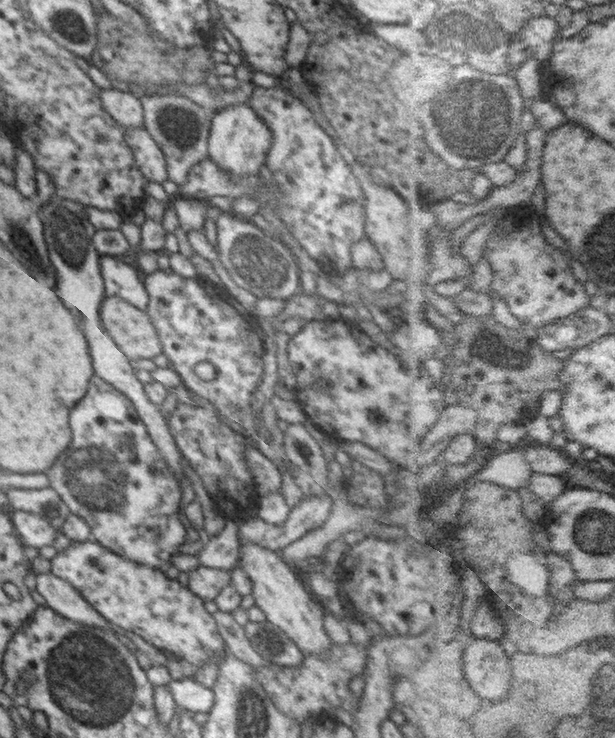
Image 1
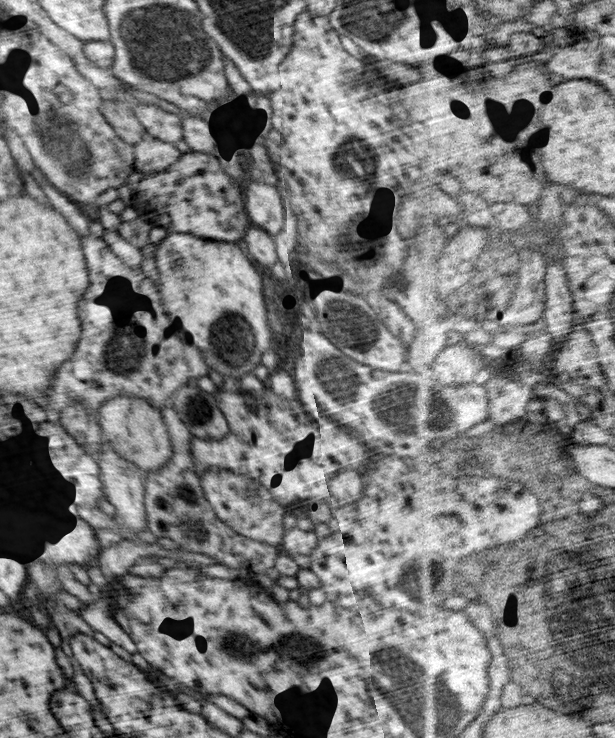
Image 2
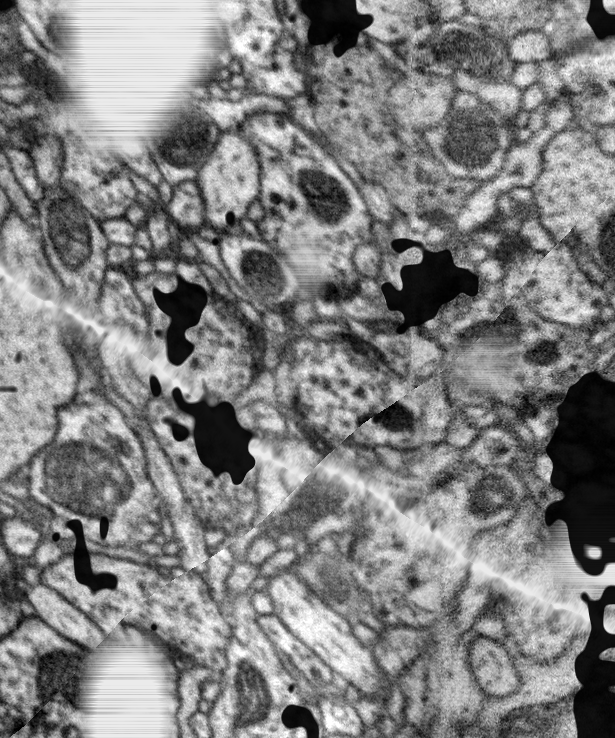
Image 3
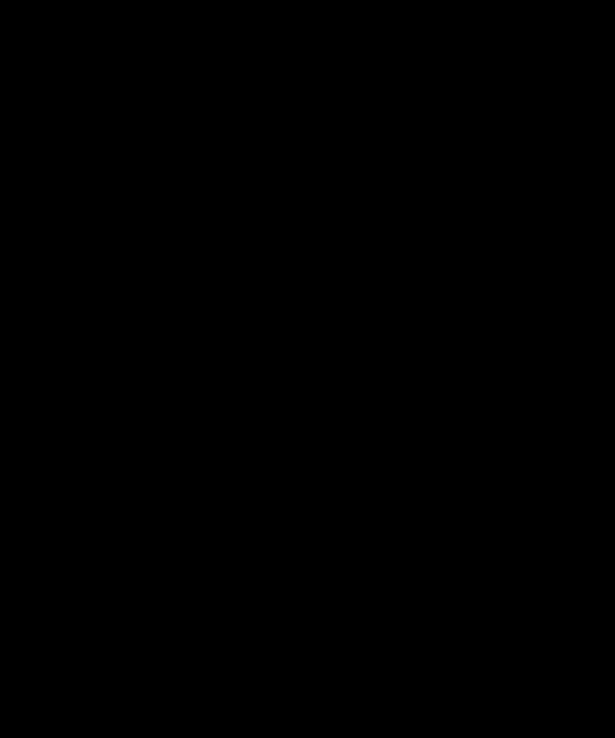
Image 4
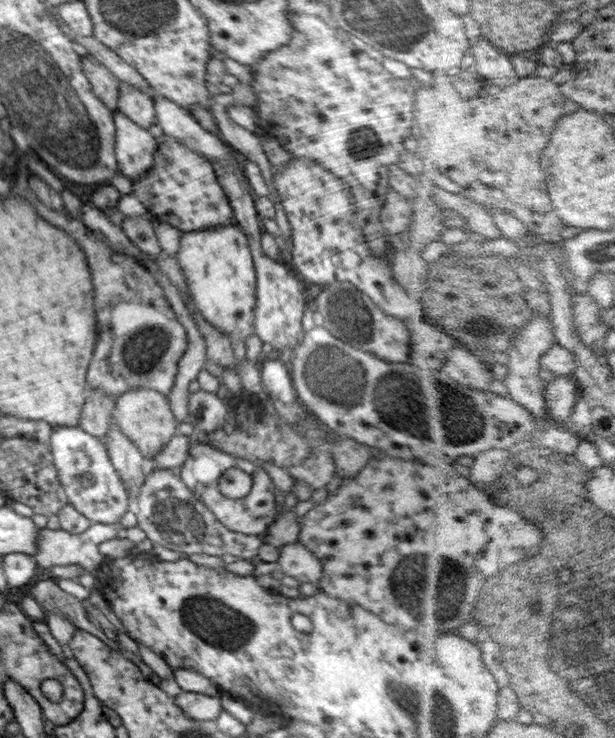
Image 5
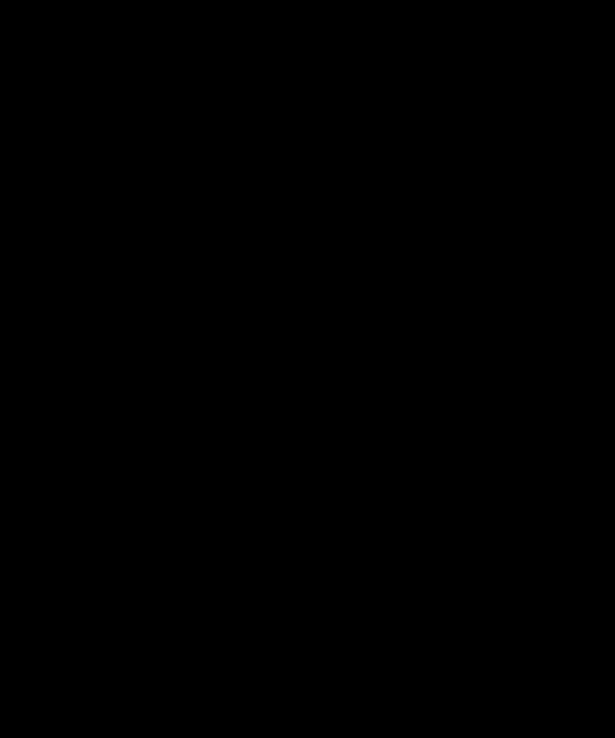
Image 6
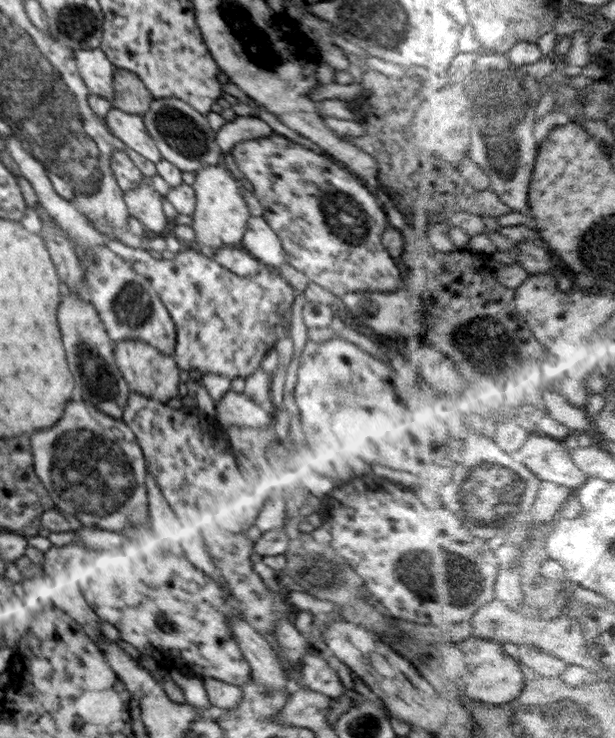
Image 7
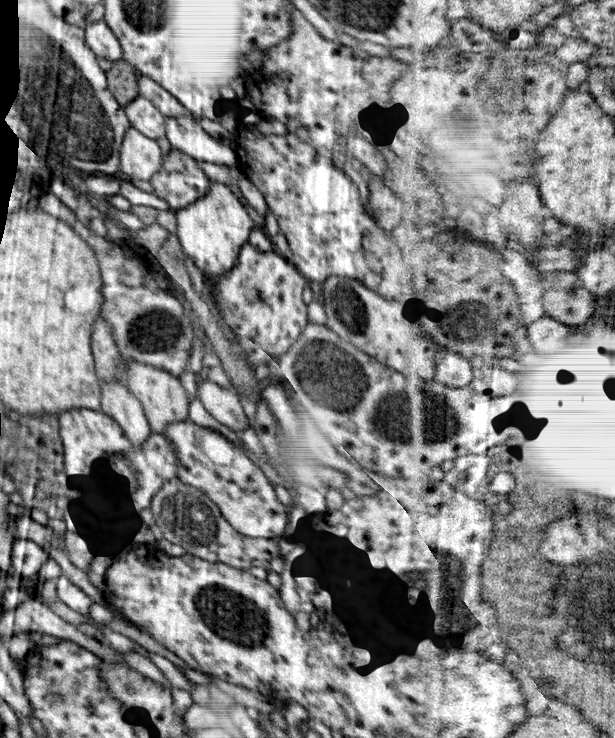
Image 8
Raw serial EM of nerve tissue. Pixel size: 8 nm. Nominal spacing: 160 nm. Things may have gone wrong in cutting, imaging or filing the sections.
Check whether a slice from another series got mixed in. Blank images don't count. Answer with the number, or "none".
none

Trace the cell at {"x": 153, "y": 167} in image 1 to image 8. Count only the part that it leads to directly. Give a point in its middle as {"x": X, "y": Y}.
{"x": 142, "y": 115}

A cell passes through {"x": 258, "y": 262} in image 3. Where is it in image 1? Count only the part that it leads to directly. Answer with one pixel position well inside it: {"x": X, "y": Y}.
{"x": 256, "y": 261}

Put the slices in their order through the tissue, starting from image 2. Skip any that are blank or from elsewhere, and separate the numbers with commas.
2, 5, 8, 7, 3, 1

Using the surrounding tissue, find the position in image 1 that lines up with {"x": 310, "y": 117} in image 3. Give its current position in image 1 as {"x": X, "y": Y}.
{"x": 312, "y": 105}

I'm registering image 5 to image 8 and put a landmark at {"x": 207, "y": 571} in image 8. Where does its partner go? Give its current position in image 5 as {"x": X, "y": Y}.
{"x": 191, "y": 573}

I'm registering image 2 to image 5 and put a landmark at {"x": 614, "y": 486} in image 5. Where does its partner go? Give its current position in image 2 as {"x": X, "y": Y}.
{"x": 596, "y": 456}

